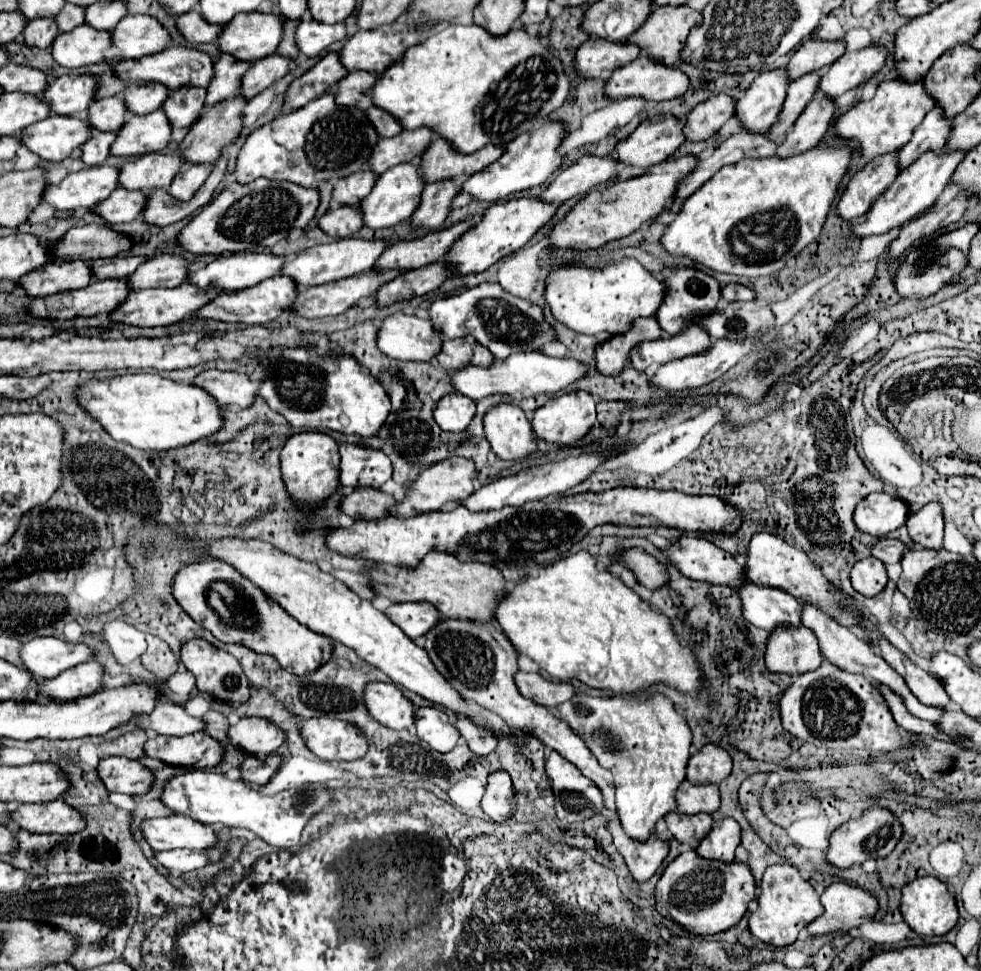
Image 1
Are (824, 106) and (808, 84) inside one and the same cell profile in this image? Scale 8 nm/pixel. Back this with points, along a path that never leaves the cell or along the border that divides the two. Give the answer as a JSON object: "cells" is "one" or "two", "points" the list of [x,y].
{"cells":"two","points":[[786,134],[788,130],[793,128],[795,121],[805,111],[807,105],[809,105],[818,92]]}

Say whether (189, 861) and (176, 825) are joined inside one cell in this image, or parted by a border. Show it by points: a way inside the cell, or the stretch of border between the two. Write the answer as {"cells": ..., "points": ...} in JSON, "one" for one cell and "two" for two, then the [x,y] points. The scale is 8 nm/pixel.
{"cells":"two","points":[[156,852],[180,848],[192,849],[193,851],[198,852],[206,852]]}

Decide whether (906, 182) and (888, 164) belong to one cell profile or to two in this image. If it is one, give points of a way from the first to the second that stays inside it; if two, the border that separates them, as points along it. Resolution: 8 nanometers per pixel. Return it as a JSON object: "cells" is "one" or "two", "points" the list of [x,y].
{"cells":"two","points":[[871,207],[876,198],[880,198],[880,194],[883,194],[884,190],[887,190],[888,186],[891,186],[892,182],[896,181],[901,171]]}

